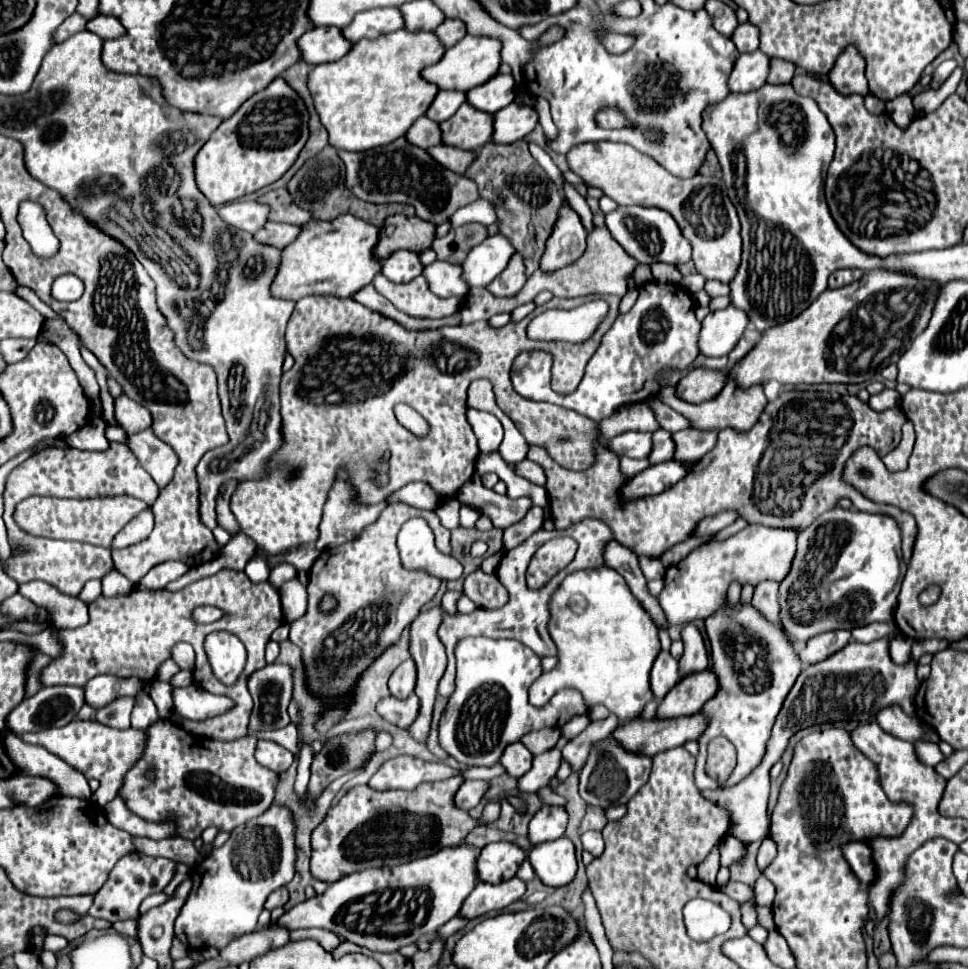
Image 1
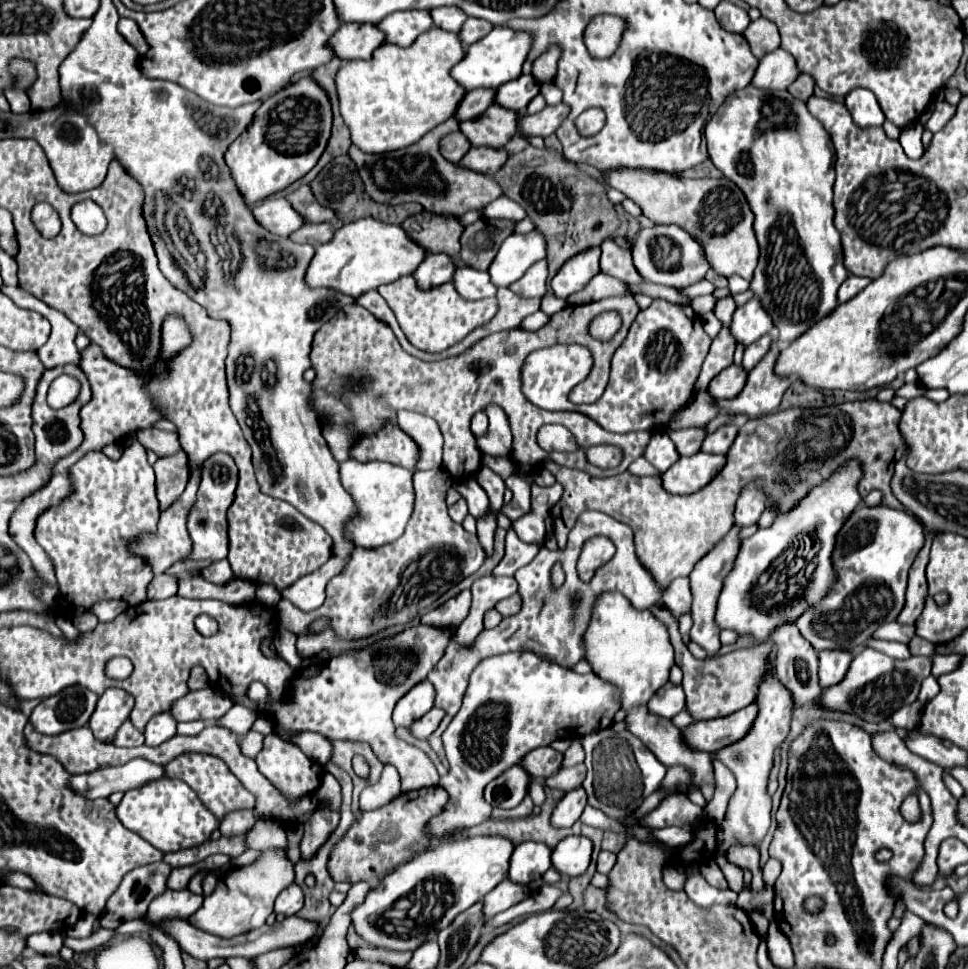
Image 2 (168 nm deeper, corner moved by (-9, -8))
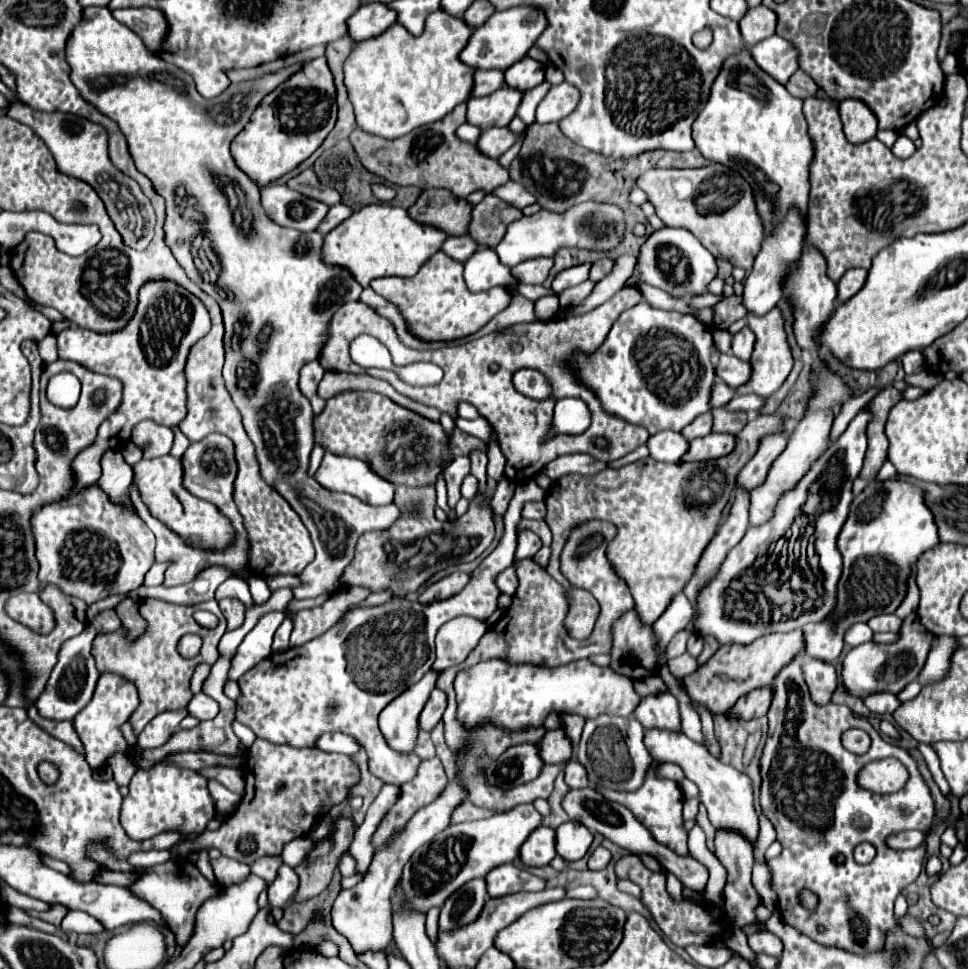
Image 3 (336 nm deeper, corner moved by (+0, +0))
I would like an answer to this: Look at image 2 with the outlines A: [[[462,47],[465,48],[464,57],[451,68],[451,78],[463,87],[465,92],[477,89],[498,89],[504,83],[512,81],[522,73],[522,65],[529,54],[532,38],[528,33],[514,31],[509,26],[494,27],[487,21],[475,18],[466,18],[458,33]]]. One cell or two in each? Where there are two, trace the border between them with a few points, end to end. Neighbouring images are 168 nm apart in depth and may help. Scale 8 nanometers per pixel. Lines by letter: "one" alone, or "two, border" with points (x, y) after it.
A: two, border (494, 27), (481, 39), (470, 44), (465, 49)

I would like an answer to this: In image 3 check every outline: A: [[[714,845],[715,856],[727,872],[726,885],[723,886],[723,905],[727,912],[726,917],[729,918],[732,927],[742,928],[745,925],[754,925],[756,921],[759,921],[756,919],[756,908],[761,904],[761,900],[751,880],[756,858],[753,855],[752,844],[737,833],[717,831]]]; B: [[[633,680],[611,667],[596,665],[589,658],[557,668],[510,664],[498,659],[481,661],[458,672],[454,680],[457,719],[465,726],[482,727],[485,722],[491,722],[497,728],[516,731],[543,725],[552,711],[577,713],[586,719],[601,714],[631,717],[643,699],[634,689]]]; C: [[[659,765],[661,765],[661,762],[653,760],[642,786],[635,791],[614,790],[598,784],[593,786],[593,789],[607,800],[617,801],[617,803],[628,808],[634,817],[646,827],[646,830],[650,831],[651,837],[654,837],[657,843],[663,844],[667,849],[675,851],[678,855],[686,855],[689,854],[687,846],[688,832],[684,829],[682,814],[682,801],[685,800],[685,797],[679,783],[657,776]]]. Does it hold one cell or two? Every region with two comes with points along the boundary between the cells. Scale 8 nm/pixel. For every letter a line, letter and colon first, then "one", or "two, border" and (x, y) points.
A: one
B: one
C: one

